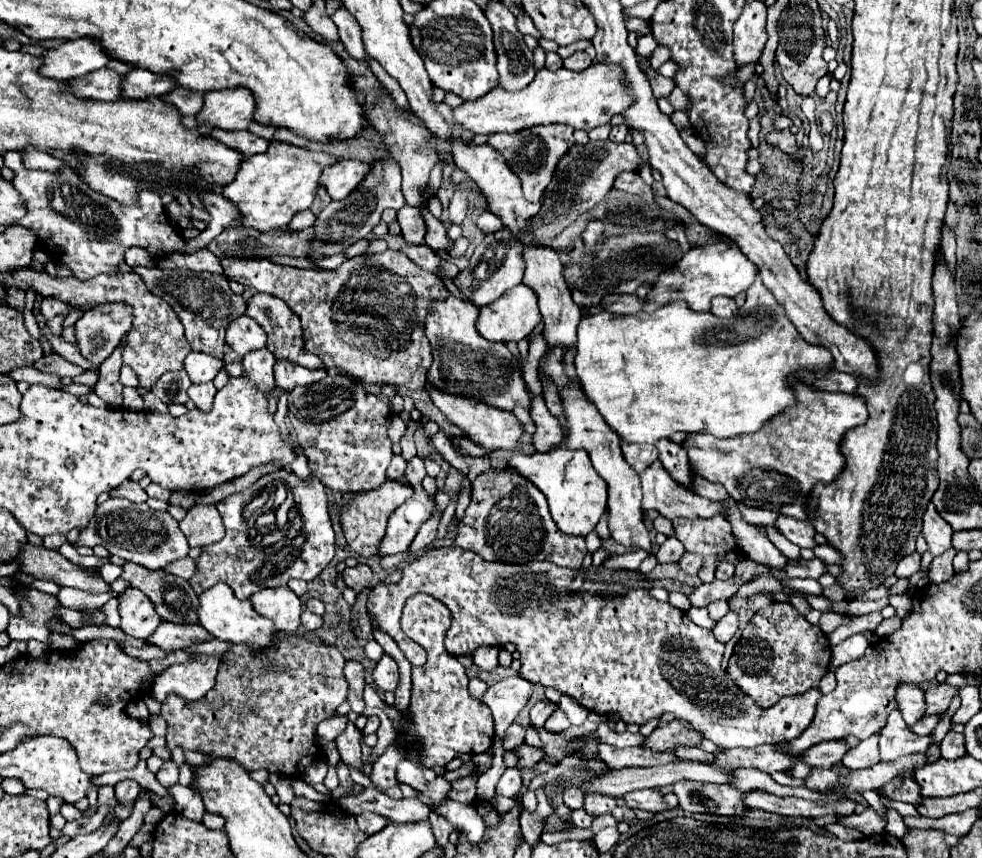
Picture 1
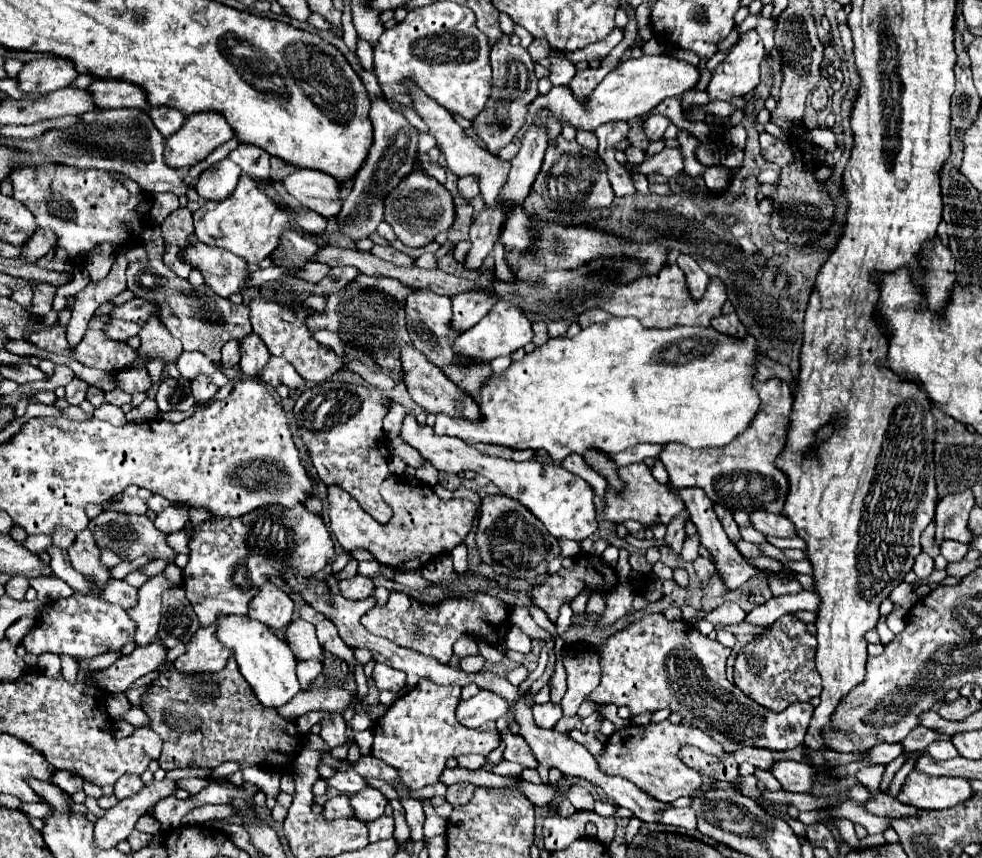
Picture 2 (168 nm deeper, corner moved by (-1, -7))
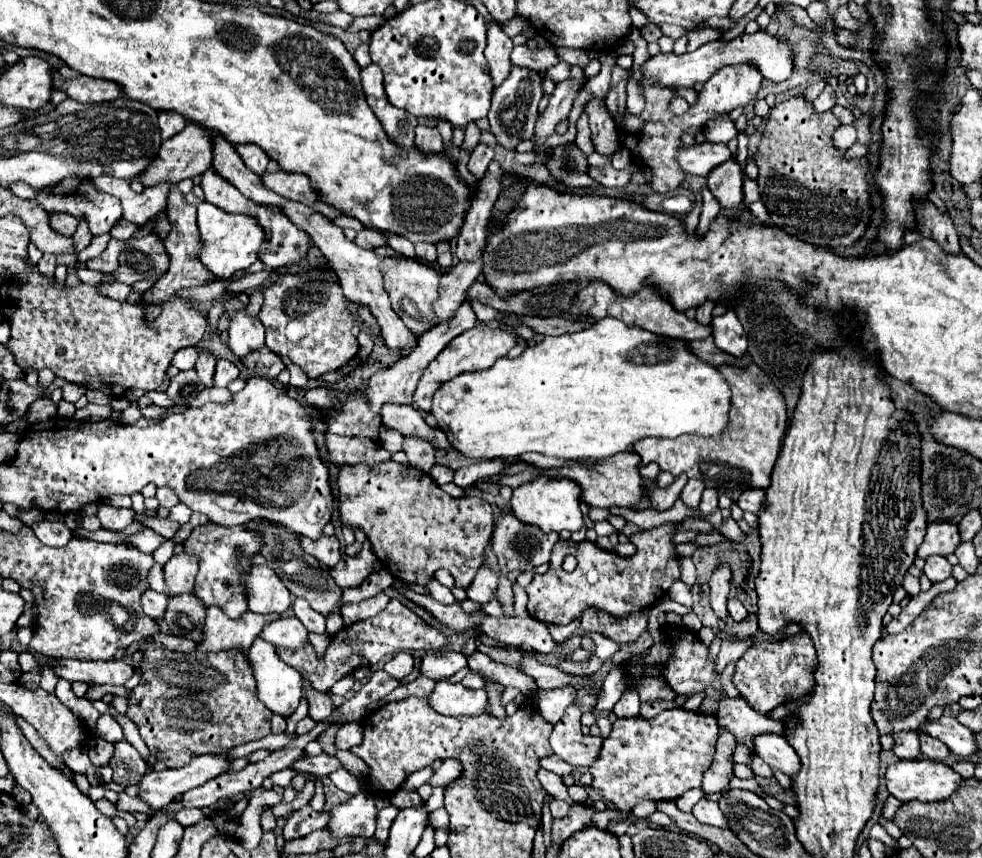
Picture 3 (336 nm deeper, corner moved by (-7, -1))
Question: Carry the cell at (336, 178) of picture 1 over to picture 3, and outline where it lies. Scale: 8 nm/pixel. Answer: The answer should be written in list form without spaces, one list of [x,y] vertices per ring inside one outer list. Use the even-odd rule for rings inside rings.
[[[264,172],[262,176],[262,184],[264,188],[288,198],[288,200],[294,200],[294,202],[302,202],[306,206],[312,206],[318,196],[316,192],[312,192],[312,184],[306,176],[302,174],[286,174],[286,172]]]

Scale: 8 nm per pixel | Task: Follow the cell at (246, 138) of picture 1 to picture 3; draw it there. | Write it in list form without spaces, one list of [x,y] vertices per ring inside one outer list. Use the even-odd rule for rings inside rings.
[[[240,144],[236,146],[236,152],[240,154],[240,158],[244,160],[244,164],[256,172],[256,174],[264,174],[266,172],[266,166],[268,166],[268,156],[262,148],[254,146],[254,144]]]

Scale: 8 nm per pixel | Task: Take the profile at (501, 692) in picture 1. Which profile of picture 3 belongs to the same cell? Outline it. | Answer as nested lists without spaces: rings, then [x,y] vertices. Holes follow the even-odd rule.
[[[438,680],[432,694],[428,696],[430,708],[444,716],[478,716],[488,710],[486,690],[470,690],[460,682]]]

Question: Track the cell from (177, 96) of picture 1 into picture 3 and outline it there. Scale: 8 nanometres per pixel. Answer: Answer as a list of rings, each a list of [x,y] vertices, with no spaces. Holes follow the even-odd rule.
[[[158,112],[158,126],[160,126],[160,134],[162,140],[168,140],[172,136],[176,136],[178,132],[182,132],[182,128],[186,126],[186,118],[180,116],[178,112]]]

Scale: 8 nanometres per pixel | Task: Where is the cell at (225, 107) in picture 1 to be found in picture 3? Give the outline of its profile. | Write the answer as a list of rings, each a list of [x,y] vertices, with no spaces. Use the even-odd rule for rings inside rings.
[[[186,124],[186,128],[164,140],[160,146],[160,152],[156,156],[156,160],[152,160],[148,164],[148,168],[136,178],[138,182],[142,182],[142,186],[156,186],[160,182],[170,182],[170,184],[178,184],[184,178],[194,178],[204,174],[212,164],[212,138],[210,138],[210,130],[208,128],[200,128],[200,124]]]

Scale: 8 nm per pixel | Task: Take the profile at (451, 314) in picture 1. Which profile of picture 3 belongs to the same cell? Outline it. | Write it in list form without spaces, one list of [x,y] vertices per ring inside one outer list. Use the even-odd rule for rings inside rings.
[[[388,258],[380,264],[380,272],[384,278],[384,290],[392,302],[392,310],[412,332],[424,332],[424,328],[428,328],[432,320],[432,300],[436,300],[440,272],[434,266],[420,264],[418,260],[408,258]]]

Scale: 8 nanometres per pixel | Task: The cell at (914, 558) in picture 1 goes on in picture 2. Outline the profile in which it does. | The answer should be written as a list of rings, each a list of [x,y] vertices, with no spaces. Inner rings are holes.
[[[920,554],[920,556],[916,558],[912,570],[914,570],[914,574],[916,574],[920,580],[924,580],[924,578],[928,578],[928,576],[934,572],[934,560],[932,560],[928,554]]]

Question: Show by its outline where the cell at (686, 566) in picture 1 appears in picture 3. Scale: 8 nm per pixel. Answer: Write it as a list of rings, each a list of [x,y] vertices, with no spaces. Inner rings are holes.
[[[706,488],[699,505],[702,517],[709,516],[718,508],[718,491],[715,488]]]

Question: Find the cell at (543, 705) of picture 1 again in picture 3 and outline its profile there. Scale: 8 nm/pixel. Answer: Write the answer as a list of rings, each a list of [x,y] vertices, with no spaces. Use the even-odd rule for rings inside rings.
[[[554,688],[554,690],[538,690],[538,696],[536,696],[536,706],[540,710],[540,714],[550,722],[550,724],[556,724],[566,708],[576,700],[576,690],[574,688]]]

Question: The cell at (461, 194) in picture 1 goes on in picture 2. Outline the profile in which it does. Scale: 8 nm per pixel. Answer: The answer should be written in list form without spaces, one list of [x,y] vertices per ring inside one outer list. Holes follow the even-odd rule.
[[[460,178],[458,180],[458,190],[460,190],[460,194],[462,194],[462,198],[466,202],[470,202],[470,198],[474,198],[474,196],[480,194],[478,180],[476,178]]]

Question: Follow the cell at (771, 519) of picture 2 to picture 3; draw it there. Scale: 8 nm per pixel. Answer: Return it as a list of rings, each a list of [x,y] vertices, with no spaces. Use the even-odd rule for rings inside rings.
[[[752,488],[752,490],[744,490],[738,498],[738,506],[742,510],[754,512],[758,514],[762,510],[762,500],[764,500],[764,490],[762,488]]]

